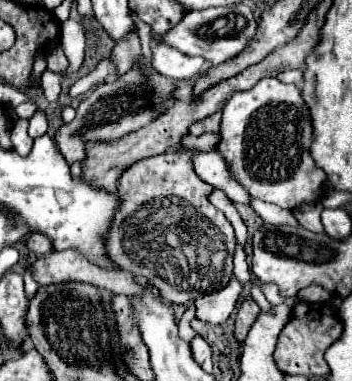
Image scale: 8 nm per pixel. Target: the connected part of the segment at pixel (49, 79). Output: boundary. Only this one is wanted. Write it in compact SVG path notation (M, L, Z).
M45 70L41 77L41 86L44 89L44 95L49 102L56 101L61 93L60 75Z

